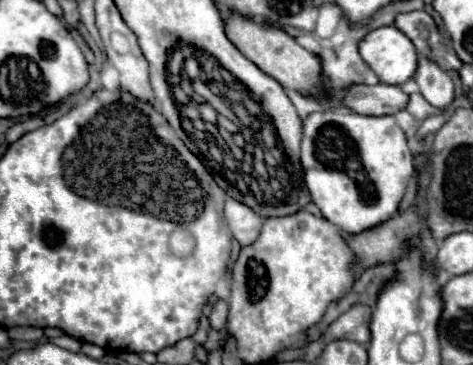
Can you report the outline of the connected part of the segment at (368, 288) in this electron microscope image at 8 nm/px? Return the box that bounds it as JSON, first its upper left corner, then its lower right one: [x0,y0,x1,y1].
[308,265,396,341]

